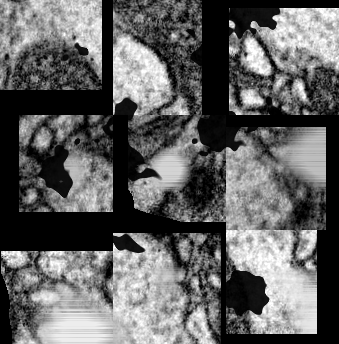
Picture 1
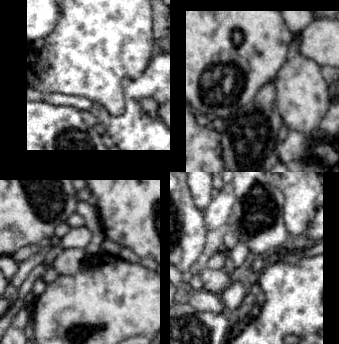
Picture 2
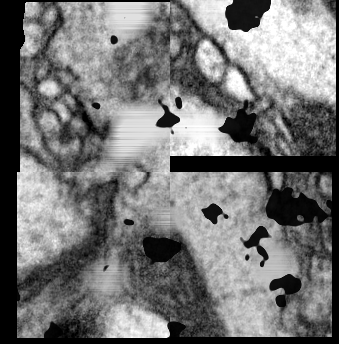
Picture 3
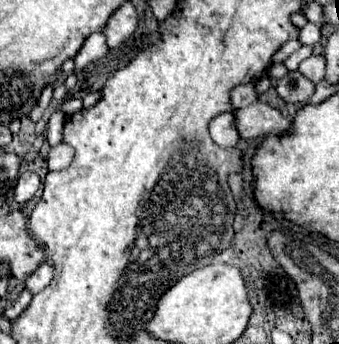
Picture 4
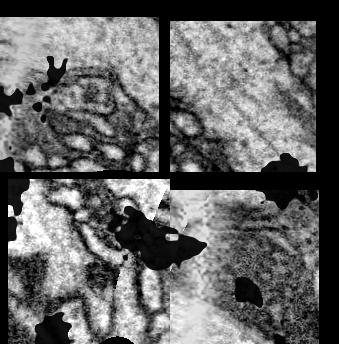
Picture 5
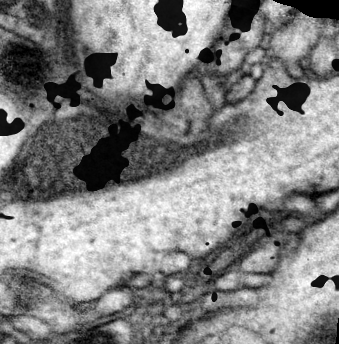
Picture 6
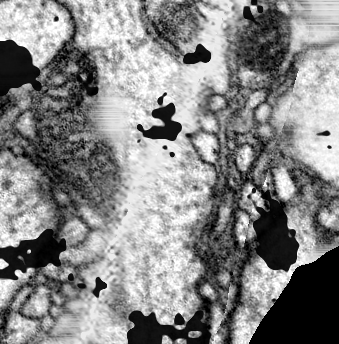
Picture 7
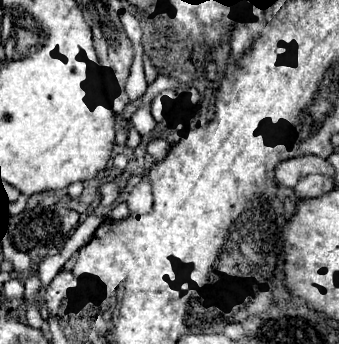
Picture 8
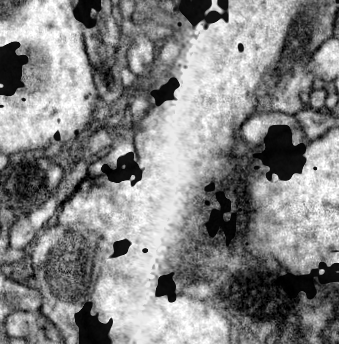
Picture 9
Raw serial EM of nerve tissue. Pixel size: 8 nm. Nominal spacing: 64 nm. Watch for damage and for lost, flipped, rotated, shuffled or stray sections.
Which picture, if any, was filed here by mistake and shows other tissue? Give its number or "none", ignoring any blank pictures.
2

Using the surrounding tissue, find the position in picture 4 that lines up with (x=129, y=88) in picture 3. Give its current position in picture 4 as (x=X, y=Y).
(x=228, y=35)

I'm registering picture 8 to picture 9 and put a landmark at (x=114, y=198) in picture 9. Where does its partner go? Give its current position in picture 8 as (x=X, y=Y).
(x=131, y=245)

